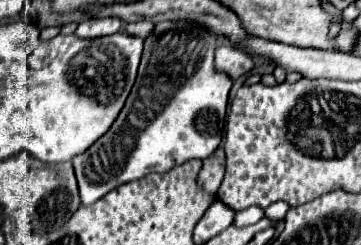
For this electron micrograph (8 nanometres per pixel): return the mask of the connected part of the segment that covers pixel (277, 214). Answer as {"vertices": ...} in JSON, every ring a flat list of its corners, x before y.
{"vertices":[[276,201,276,203,272,203,270,207,266,207,266,217,270,217,272,221,278,221,278,219,284,219,286,213,290,209,290,205,284,201]]}

